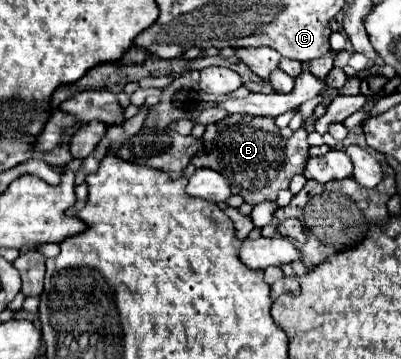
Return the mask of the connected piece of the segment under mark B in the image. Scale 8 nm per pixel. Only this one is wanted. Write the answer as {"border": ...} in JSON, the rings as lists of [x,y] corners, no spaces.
{"border":[[[229,114],[225,122],[207,126],[203,140],[205,140],[203,154],[199,154],[199,158],[193,158],[191,162],[197,168],[211,168],[223,174],[233,194],[243,196],[243,200],[253,206],[265,200],[277,200],[277,192],[289,188],[291,178],[295,174],[301,174],[309,160],[305,128],[299,128],[295,136],[287,140],[279,134],[279,128],[269,116]]]}

